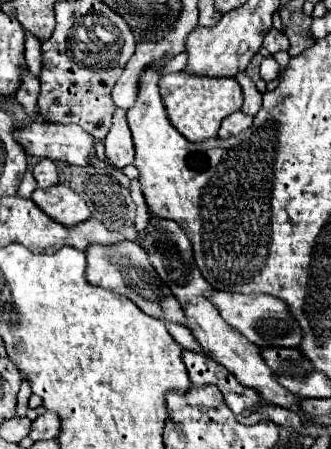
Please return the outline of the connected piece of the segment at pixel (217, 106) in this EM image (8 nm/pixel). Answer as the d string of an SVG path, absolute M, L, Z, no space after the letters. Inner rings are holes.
M183 72L167 74L159 78L159 94L163 98L169 122L189 140L189 142L203 142L209 138L217 138L217 130L225 116L241 110L243 92L235 78L203 78L191 76Z

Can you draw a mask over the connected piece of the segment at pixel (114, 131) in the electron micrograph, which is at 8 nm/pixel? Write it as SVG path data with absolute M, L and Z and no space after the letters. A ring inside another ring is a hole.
M115 110L113 114L113 126L105 138L105 158L115 168L125 168L133 164L133 138L127 124L127 110Z

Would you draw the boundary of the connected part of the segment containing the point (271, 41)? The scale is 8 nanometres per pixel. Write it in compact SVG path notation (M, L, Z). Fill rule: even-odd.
M273 28L273 30L265 36L263 46L265 46L271 54L275 54L275 52L281 52L281 50L289 50L289 40L287 40L287 36L285 36L283 32L279 32L279 30Z

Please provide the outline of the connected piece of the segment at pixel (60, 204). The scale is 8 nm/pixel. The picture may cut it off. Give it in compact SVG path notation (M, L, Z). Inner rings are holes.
M57 184L47 190L37 188L31 194L31 200L49 216L55 218L55 222L63 222L65 226L73 226L79 222L85 222L91 212L87 210L87 204L75 194L69 186Z

